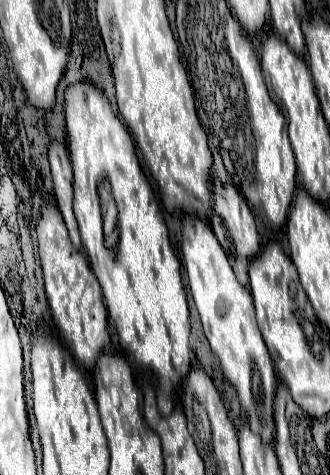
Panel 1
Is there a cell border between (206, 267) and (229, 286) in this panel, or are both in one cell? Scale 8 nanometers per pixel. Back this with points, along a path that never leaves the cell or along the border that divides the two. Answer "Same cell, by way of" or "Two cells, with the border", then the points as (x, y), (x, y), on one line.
Same cell, by way of (219, 289)

